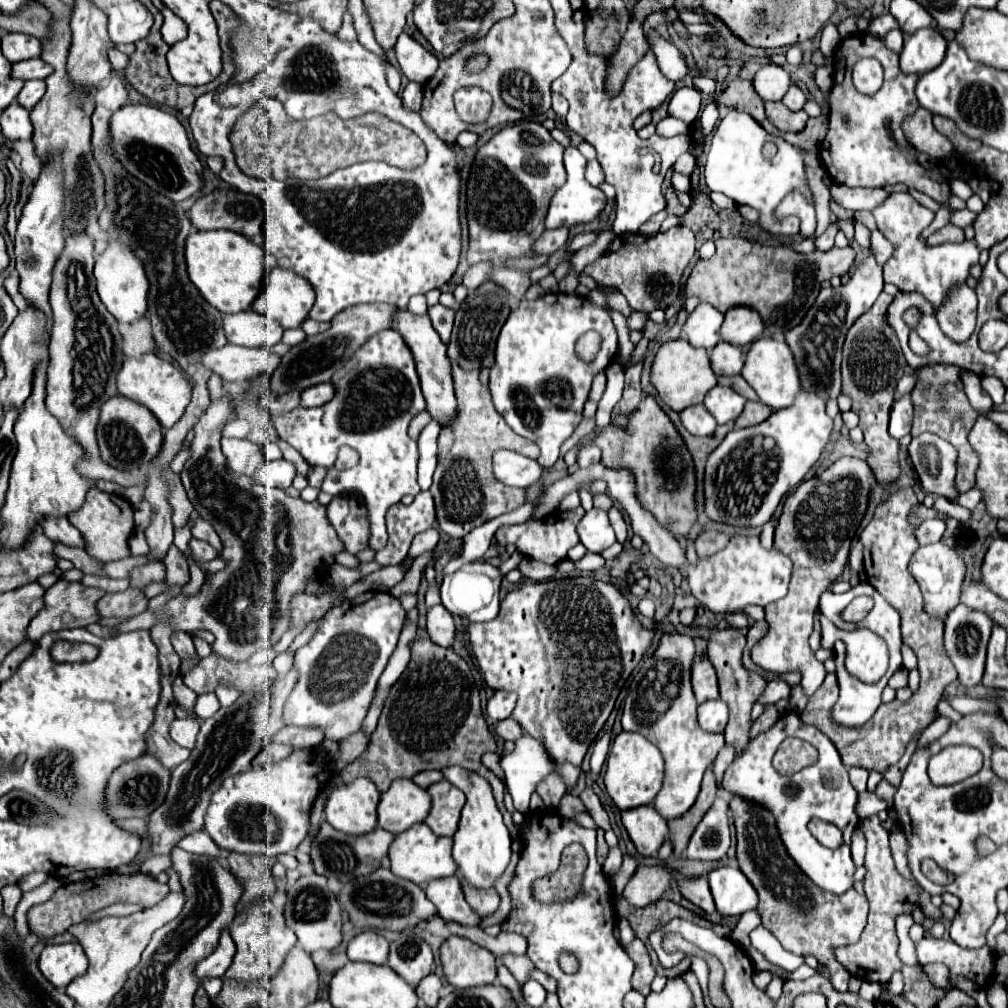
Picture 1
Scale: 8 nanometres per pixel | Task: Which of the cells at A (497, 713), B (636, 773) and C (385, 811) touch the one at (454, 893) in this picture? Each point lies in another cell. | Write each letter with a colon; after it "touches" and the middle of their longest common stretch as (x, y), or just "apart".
A: apart
B: apart
C: apart

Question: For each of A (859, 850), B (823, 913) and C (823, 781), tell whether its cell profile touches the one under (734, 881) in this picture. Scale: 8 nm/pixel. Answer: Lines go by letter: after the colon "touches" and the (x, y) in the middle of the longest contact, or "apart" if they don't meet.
A: apart
B: touches (749, 882)
C: apart

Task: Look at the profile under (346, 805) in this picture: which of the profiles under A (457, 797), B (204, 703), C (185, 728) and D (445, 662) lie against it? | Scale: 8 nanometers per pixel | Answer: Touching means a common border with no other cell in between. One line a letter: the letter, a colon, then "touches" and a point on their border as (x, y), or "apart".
A: apart
B: apart
C: apart
D: touches (366, 778)

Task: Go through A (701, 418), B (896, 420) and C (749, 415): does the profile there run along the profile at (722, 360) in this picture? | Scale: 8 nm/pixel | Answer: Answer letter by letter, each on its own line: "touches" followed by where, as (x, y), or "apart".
A: apart
B: apart
C: apart

